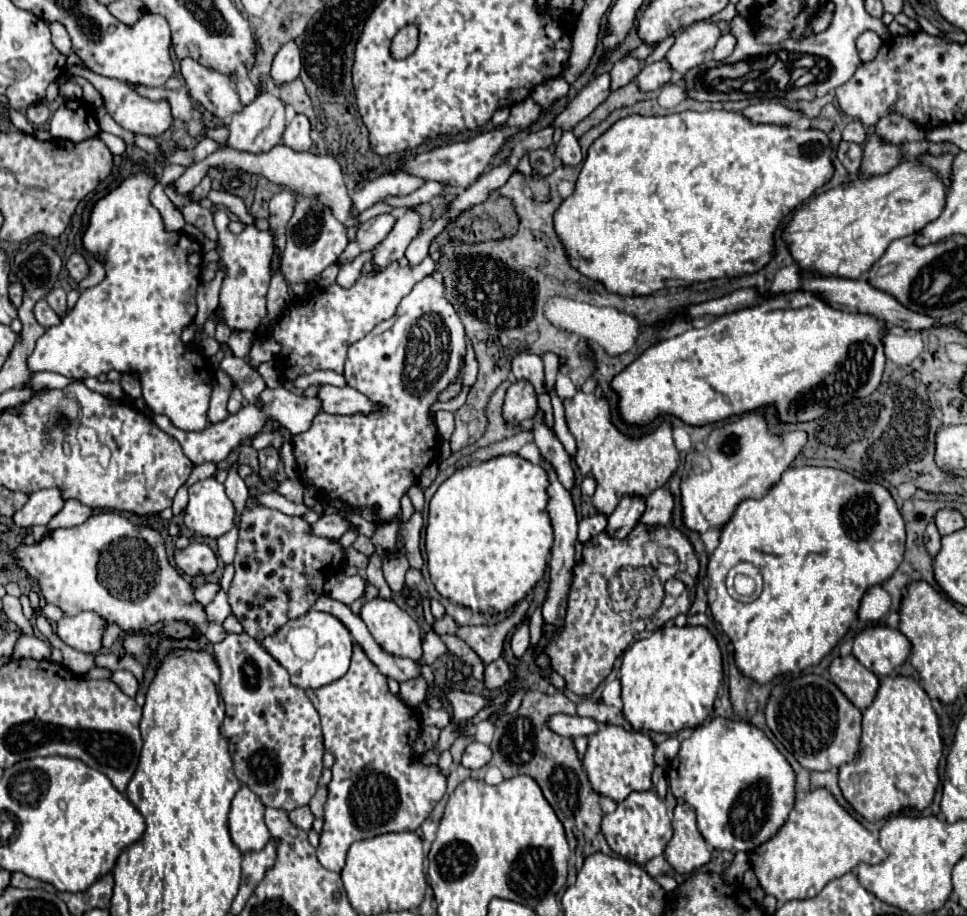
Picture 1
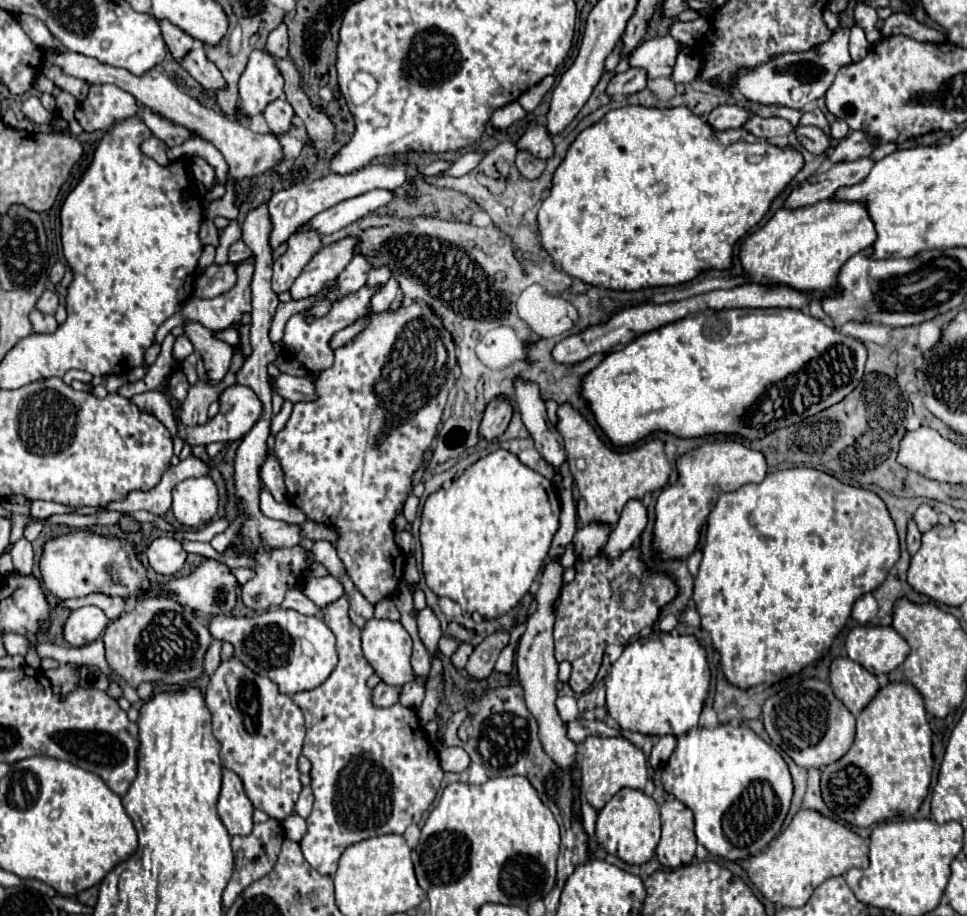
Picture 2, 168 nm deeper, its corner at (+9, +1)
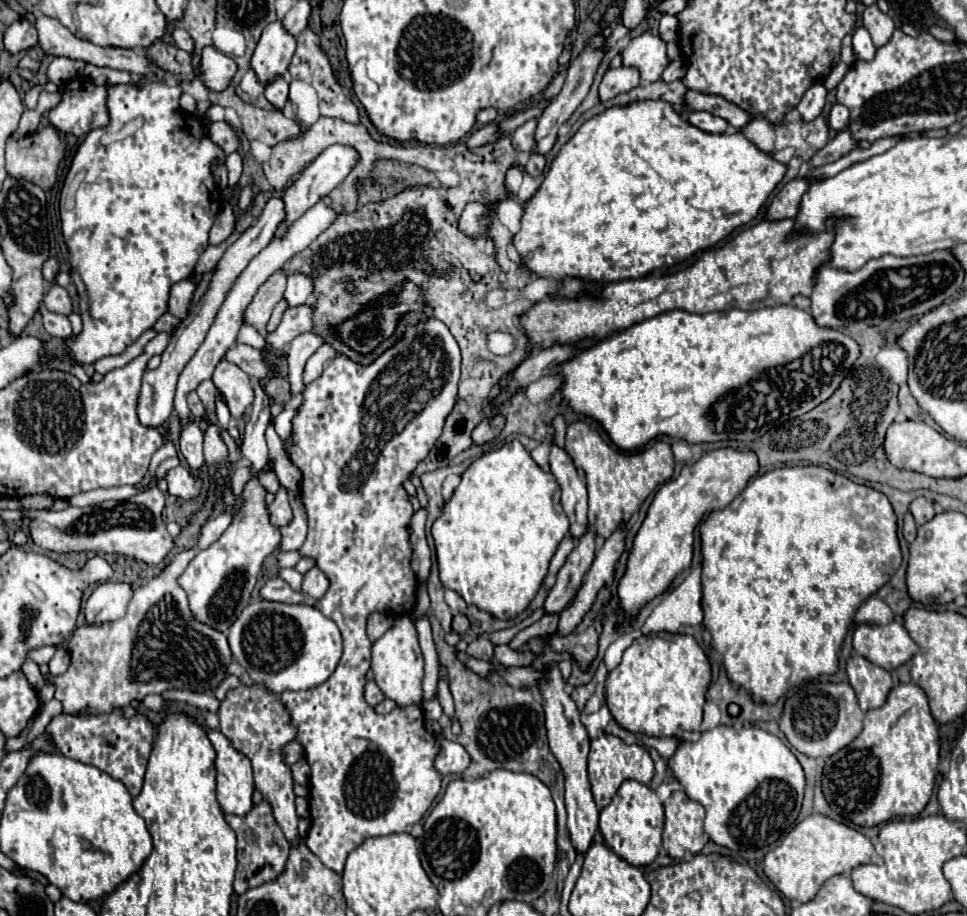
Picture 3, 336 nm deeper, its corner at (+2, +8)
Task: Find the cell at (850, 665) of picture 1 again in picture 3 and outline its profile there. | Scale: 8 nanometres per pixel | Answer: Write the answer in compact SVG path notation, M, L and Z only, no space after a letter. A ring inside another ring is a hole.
M852 655L846 663L846 675L850 685L854 687L860 709L868 711L874 707L882 707L892 689L892 677L886 669L870 663L862 655Z

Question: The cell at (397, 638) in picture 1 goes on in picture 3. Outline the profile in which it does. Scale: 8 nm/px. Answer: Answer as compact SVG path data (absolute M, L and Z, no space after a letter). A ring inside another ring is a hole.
M408 615L396 617L394 627L388 629L374 645L372 645L372 671L376 685L384 693L386 699L392 699L398 707L420 705L422 703L422 677L424 677L424 659L418 645L418 635L414 623Z

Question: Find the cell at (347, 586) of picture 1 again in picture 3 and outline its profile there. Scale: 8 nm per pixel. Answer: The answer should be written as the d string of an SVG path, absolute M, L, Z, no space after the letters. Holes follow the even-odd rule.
M312 567L308 573L304 573L304 579L302 579L302 593L314 597L314 599L320 599L324 593L326 593L326 587L328 587L328 579L326 575L322 575L322 571L318 571L316 567Z

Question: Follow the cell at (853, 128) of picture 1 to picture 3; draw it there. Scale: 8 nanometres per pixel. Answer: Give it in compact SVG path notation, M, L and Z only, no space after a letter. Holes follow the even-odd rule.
M836 103L832 109L830 109L830 117L828 117L828 125L830 129L834 131L844 131L848 127L848 121L850 121L850 113L844 105Z

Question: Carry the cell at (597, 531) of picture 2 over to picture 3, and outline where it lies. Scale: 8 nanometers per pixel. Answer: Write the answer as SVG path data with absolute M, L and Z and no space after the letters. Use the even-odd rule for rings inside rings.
M592 529L582 535L582 539L576 543L576 549L568 555L562 569L556 573L556 583L552 585L546 601L544 601L544 613L556 615L566 609L566 605L576 595L578 587L582 585L582 579L586 571L590 569L596 553L596 535Z

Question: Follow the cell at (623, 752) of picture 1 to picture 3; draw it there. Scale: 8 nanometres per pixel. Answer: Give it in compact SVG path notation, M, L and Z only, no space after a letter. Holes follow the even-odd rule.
M604 733L596 739L592 739L590 743L590 755L588 755L588 779L592 785L592 795L594 795L594 803L602 809L610 803L610 799L614 797L614 791L618 791L618 787L626 781L626 779L634 779L640 781L644 785L650 785L654 775L654 763L650 753L642 747L642 745L626 745L622 739Z

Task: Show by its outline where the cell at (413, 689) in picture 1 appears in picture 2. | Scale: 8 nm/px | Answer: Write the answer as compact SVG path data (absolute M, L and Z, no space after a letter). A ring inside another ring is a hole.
M379 682L373 688L373 702L377 706L393 706L399 702L401 696L401 686L389 686L385 682Z

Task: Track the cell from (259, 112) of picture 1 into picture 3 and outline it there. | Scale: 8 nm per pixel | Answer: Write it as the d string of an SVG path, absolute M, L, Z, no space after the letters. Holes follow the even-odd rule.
M278 19L270 23L262 31L260 41L252 55L252 69L256 71L258 81L266 85L270 79L282 75L290 65L294 49L296 49L296 37L284 29L282 21Z

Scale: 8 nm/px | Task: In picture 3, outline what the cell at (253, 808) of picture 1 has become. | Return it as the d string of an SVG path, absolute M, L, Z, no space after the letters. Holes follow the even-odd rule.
M206 729L216 751L216 799L224 813L246 815L252 807L252 765L246 755L236 751L218 729Z

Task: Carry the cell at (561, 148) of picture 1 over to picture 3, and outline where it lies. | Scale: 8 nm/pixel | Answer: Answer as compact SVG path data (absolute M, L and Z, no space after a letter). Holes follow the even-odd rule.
M536 119L526 121L512 133L512 147L520 153L530 153L534 149L534 131L536 131Z

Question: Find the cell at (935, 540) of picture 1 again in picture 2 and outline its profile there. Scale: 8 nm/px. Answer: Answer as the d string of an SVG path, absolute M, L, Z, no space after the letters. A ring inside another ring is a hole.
M911 520L907 526L907 550L913 556L919 552L919 548L921 548L921 532L919 532L915 520Z

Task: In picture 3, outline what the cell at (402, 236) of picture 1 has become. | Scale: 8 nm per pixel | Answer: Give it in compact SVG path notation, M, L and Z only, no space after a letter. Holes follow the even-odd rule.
M310 305L286 309L286 313L282 315L280 325L272 333L266 335L266 347L262 349L262 355L282 351L294 337L298 337L300 333L306 333L310 329L312 329Z

